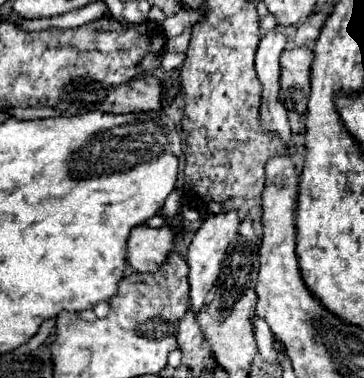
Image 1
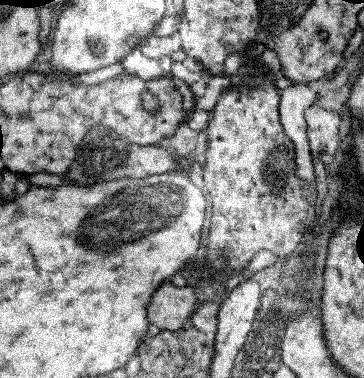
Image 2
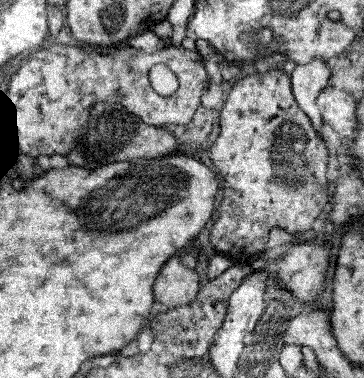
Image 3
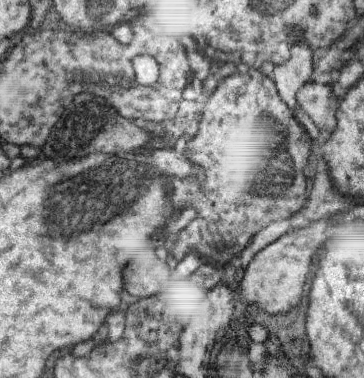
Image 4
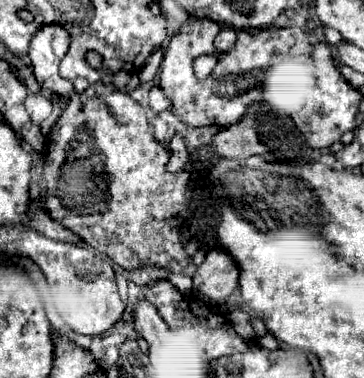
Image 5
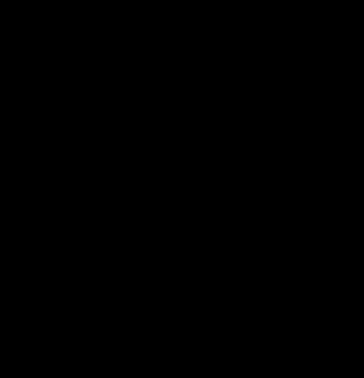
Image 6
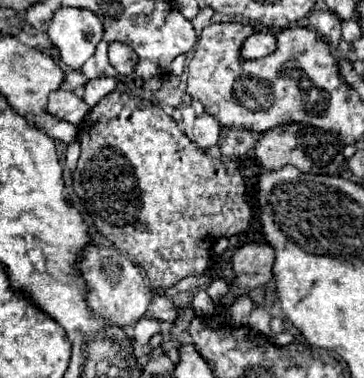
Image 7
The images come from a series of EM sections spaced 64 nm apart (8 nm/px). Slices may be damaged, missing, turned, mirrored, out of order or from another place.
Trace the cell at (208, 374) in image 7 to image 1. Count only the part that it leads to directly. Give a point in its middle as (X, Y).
(210, 246)

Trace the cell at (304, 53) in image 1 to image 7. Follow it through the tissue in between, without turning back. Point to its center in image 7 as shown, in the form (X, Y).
(65, 106)

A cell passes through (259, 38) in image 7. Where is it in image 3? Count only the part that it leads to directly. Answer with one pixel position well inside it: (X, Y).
(147, 42)

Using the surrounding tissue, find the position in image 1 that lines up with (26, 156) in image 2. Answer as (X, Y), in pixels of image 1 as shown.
(0, 93)

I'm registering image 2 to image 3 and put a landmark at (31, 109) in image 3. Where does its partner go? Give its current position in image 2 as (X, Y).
(18, 131)

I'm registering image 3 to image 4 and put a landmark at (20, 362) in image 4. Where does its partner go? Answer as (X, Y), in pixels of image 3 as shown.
(48, 375)

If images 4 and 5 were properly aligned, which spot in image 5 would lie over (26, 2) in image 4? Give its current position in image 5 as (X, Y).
(317, 1)

